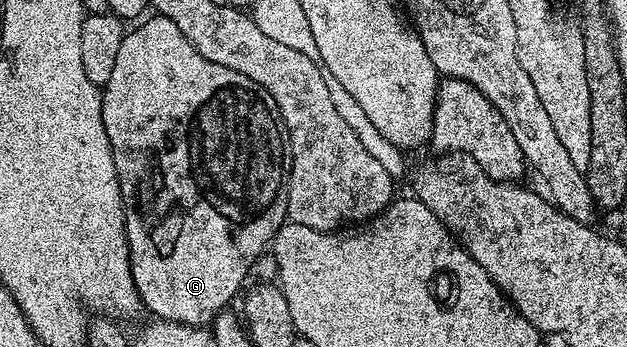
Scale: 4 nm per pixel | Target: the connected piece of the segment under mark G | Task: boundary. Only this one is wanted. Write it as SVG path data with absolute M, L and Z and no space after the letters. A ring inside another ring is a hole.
M161 16L153 17L139 21L135 30L127 29L123 33L120 53L116 55L116 68L108 79L108 84L101 87L104 132L108 132L108 144L112 148L112 160L116 164L116 176L120 180L132 280L136 284L136 292L143 307L147 311L151 310L154 313L151 315L163 322L205 327L213 323L214 317L221 310L231 305L230 301L234 297L239 297L240 291L247 285L246 277L249 276L254 261L265 250L267 253L268 247L274 241L274 233L287 221L288 188L292 172L290 129L286 127L286 121L274 97L264 88L260 88L256 80L248 80L248 76L240 76L240 72L232 72L232 68L224 68L224 64L216 64L212 59L200 56L188 36L184 36L184 32L180 32L180 28L172 24L172 20Z

